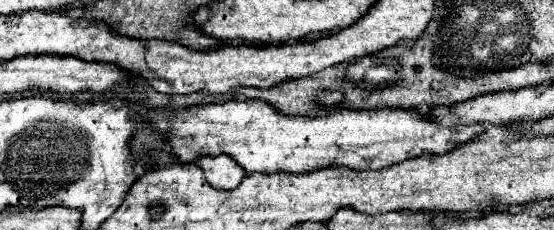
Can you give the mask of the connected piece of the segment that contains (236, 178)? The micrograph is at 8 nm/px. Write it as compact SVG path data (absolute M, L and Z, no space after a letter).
M200 155L194 161L214 189L236 189L246 171L230 155Z

